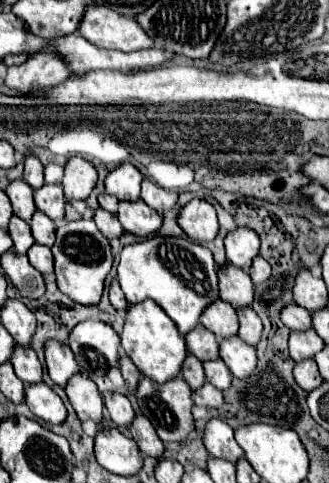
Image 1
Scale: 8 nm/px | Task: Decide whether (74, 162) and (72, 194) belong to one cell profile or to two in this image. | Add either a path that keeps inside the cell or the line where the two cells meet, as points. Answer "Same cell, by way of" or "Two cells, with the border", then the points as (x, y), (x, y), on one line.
Same cell, by way of (75, 179)

